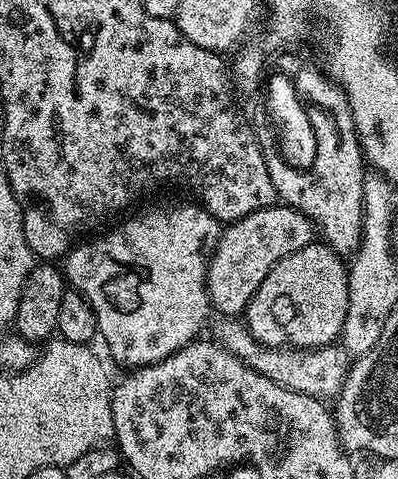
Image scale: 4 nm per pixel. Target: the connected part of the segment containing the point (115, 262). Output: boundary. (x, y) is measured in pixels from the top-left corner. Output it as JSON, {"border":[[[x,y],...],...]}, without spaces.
{"border":[[[192,203],[183,210],[179,208],[159,208],[154,207],[153,212],[145,212],[142,216],[133,216],[130,220],[122,219],[118,228],[110,227],[106,236],[98,235],[96,238],[89,238],[86,244],[78,243],[69,249],[63,257],[63,275],[67,281],[68,287],[72,291],[83,294],[83,298],[87,298],[87,302],[91,306],[91,310],[95,310],[95,318],[97,319],[97,330],[100,339],[105,339],[105,344],[110,348],[109,352],[114,356],[113,360],[117,364],[122,364],[125,370],[142,368],[148,364],[159,362],[163,358],[167,358],[171,354],[175,354],[181,347],[192,344],[194,340],[202,335],[201,327],[204,326],[204,320],[211,313],[211,305],[209,302],[209,291],[207,290],[207,282],[205,272],[209,269],[209,258],[213,255],[213,247],[217,245],[217,238],[221,235],[222,225],[209,215],[209,211],[202,208],[198,203]]]}

